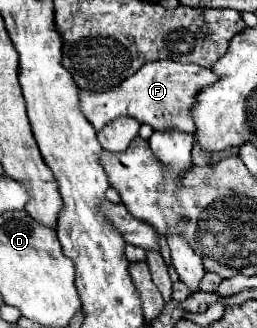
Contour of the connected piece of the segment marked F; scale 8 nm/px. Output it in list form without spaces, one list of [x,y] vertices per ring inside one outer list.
[[[153,61],[145,63],[135,75],[125,79],[119,87],[109,91],[81,91],[81,111],[89,119],[89,123],[99,131],[103,125],[113,121],[115,117],[129,115],[139,123],[149,123],[153,129],[167,131],[179,129],[183,133],[195,133],[195,123],[191,119],[191,107],[199,91],[217,81],[211,69],[201,65],[177,63],[177,61]]]

